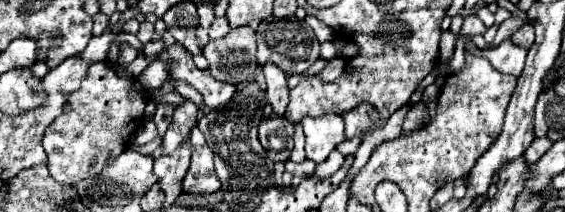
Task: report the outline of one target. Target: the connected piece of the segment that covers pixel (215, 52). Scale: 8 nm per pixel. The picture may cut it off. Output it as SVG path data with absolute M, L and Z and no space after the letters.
M248 25L232 29L222 39L208 41L202 55L208 59L210 73L218 81L240 85L254 79L256 37Z

